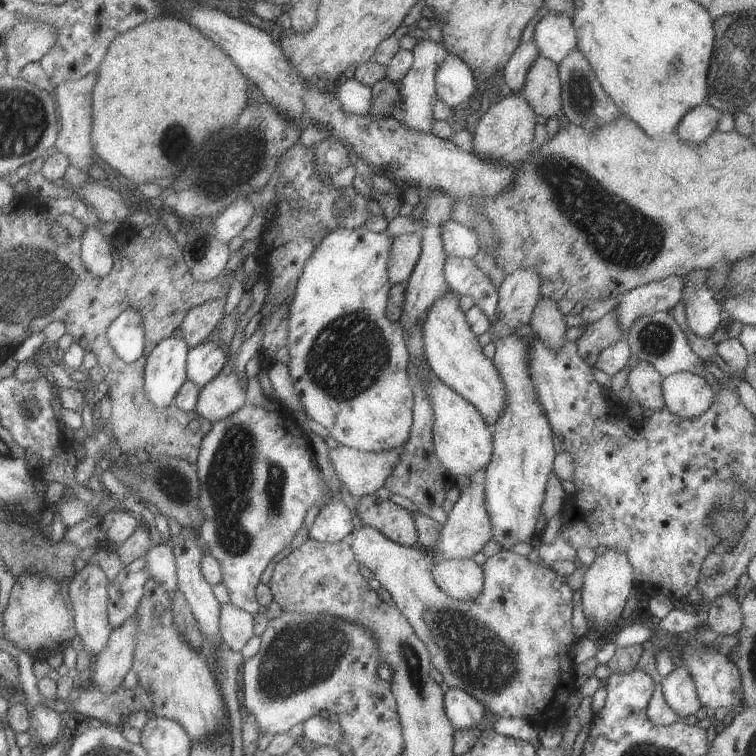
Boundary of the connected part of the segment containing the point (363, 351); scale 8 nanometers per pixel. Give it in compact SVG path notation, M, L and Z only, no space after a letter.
M365 226L358 228L335 228L328 233L316 246L312 256L306 260L302 268L302 274L296 284L296 292L288 312L288 352L290 352L289 371L294 381L300 404L306 415L316 420L329 432L329 436L336 439L339 444L368 452L388 452L400 449L411 435L413 425L414 392L408 378L409 350L404 340L404 331L401 322L392 322L386 318L386 306L388 306L388 294L392 283L388 280L388 262L390 262L390 248L393 237L386 234L375 233Z

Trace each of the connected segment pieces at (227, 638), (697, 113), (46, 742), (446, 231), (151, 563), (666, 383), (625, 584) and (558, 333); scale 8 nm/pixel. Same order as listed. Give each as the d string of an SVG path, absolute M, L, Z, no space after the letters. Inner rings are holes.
M231 602L221 605L220 634L224 643L233 651L241 651L252 636L255 627L254 616Z
M704 103L686 114L686 118L678 126L678 136L690 144L702 144L708 136L712 136L714 130L717 130L716 126L722 115L723 112Z
M44 701L36 702L30 712L30 726L34 728L38 739L44 748L56 744L62 734L60 713L48 708Z
M452 219L444 222L442 228L440 228L440 236L448 256L472 259L481 256L482 240L478 240L476 233L468 226L464 226L464 224L458 224Z
M162 543L152 546L147 552L146 562L151 579L164 584L166 592L173 596L178 584L178 568L171 545Z
M688 371L663 377L662 390L665 407L682 418L696 418L714 402L714 392L706 379Z
M608 548L605 554L598 556L594 564L588 567L582 585L581 608L586 620L594 622L592 628L596 634L616 624L626 606L626 601L633 596L634 586L636 586L634 569L626 552Z
M544 297L538 301L532 313L531 327L535 330L540 340L550 346L552 350L560 352L564 344L570 342L566 338L566 321L557 306L557 301Z

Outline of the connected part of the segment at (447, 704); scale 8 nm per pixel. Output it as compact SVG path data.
M449 687L444 695L443 704L446 716L456 730L474 726L481 728L485 706L471 694Z

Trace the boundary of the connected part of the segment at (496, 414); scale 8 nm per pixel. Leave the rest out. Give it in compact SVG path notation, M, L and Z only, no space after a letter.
M450 290L446 296L434 300L434 304L426 310L426 322L422 326L424 334L424 354L429 368L450 389L455 390L471 402L493 426L506 408L506 390L504 382L492 361L482 353L482 346L477 336L472 332L460 308L460 295Z

